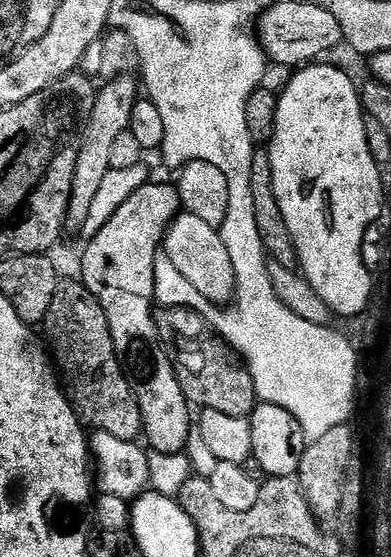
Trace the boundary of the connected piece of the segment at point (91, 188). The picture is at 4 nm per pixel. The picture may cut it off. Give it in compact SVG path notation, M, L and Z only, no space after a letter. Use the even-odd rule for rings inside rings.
M134 74L106 80L102 86L98 88L95 96L93 113L84 126L83 143L77 153L77 169L73 169L73 193L69 197L67 209L68 232L78 232L85 225L85 217L89 217L89 208L93 205L93 196L96 195L101 181L105 181L105 173L112 170L113 141L117 141L121 133L129 130L133 105L141 98L141 87Z

